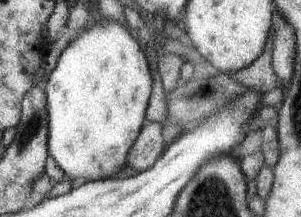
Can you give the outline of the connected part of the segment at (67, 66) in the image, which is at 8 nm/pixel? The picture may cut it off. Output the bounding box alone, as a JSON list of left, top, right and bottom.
[45,17,152,179]

